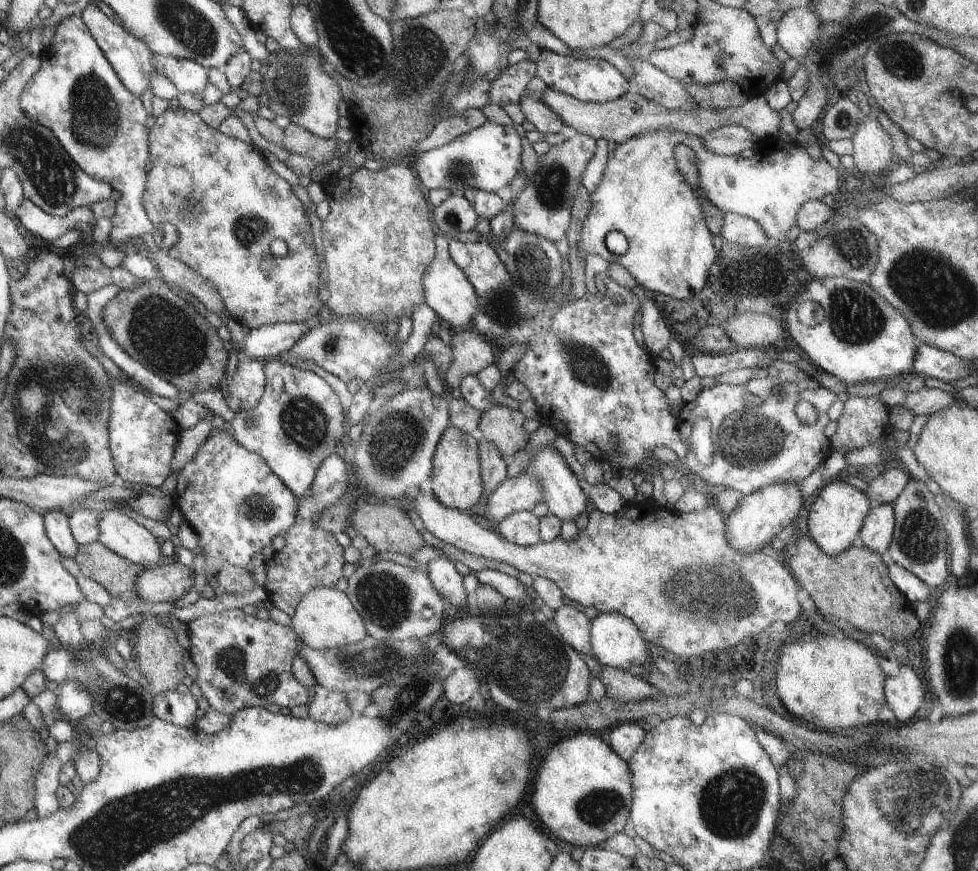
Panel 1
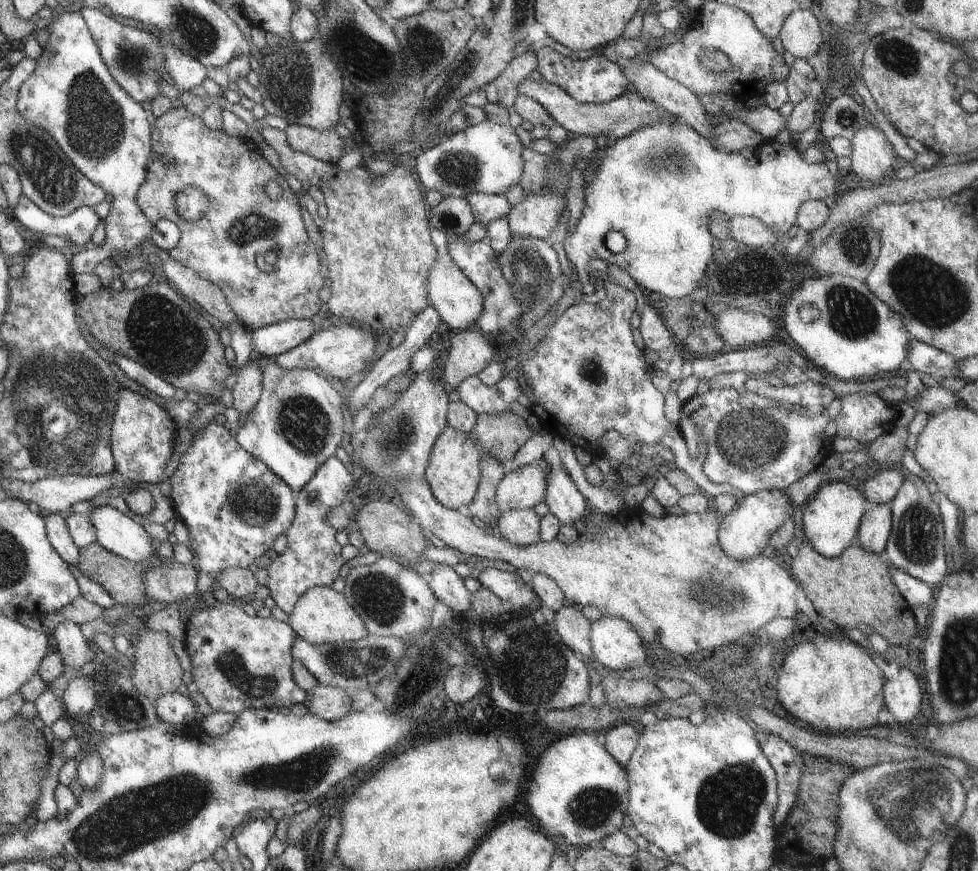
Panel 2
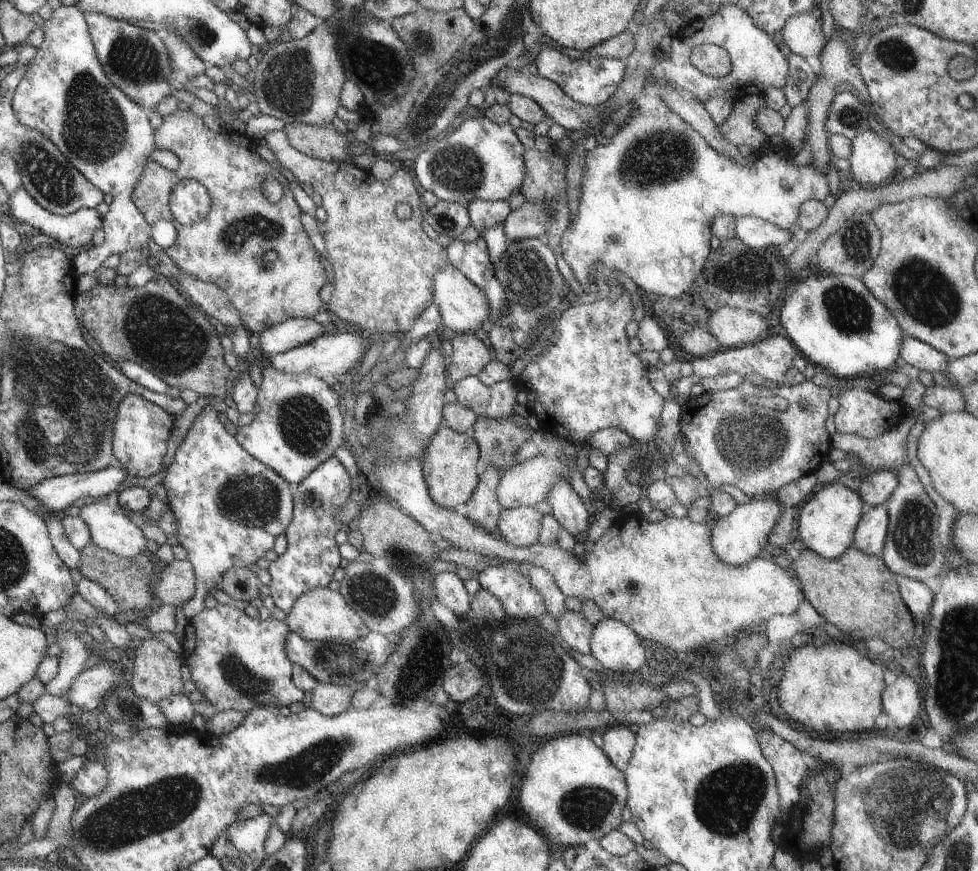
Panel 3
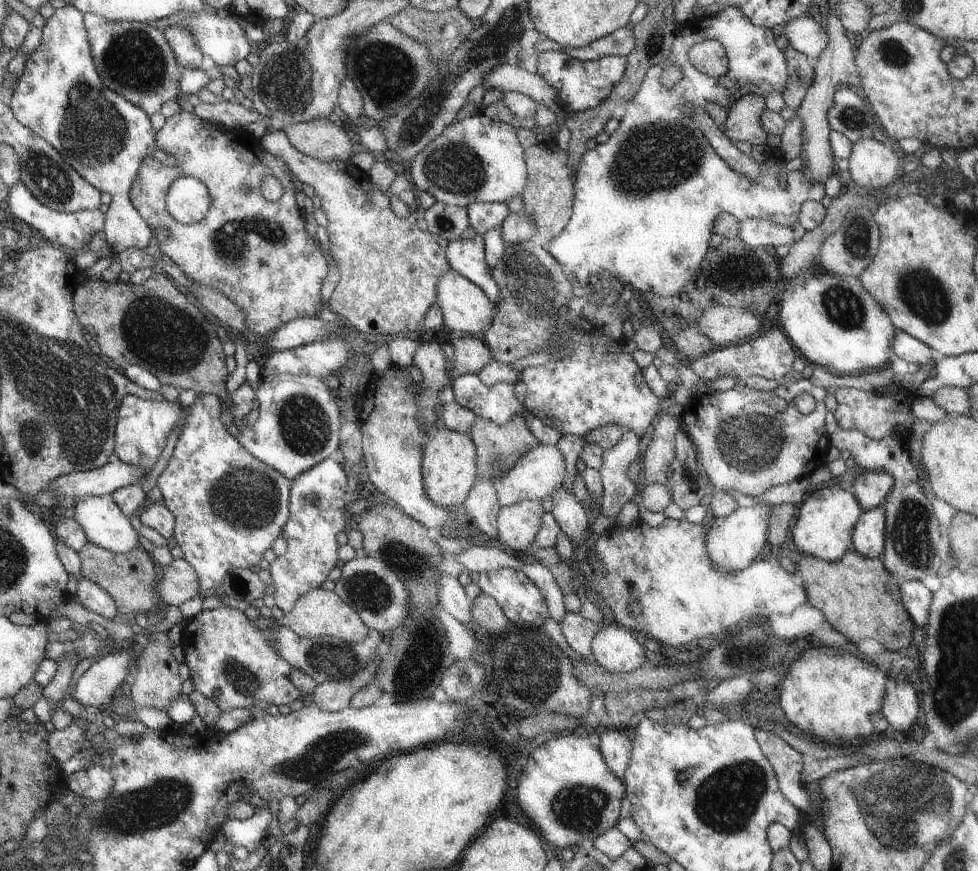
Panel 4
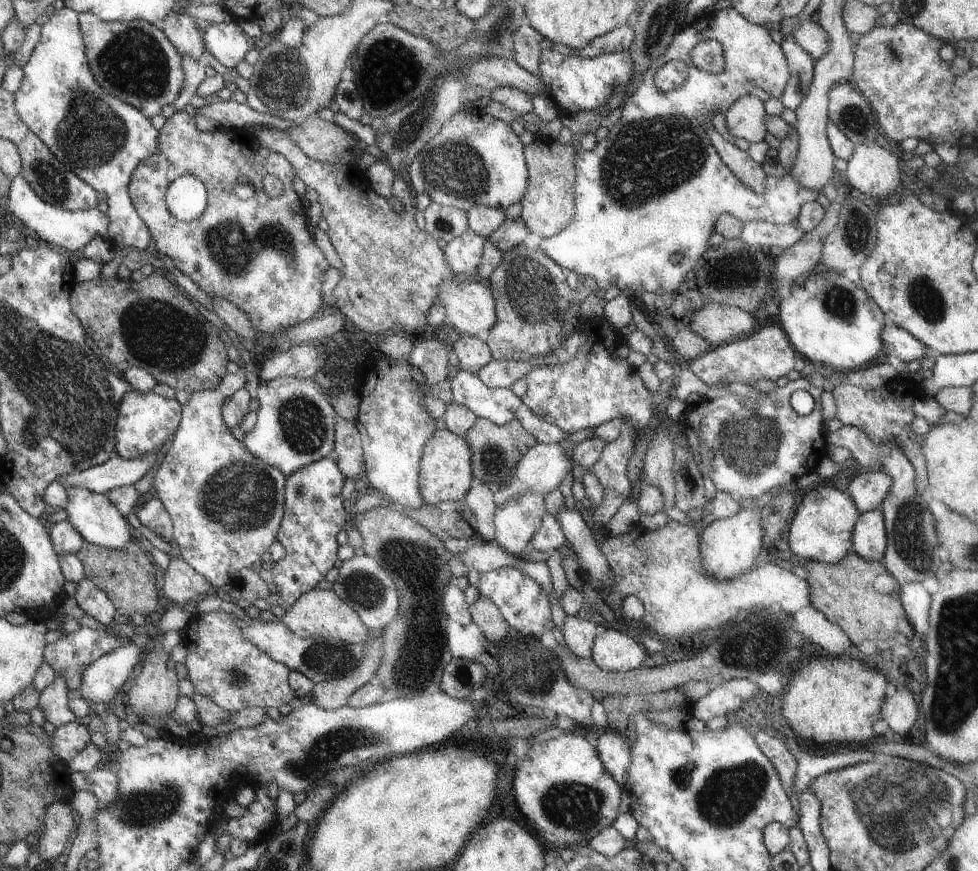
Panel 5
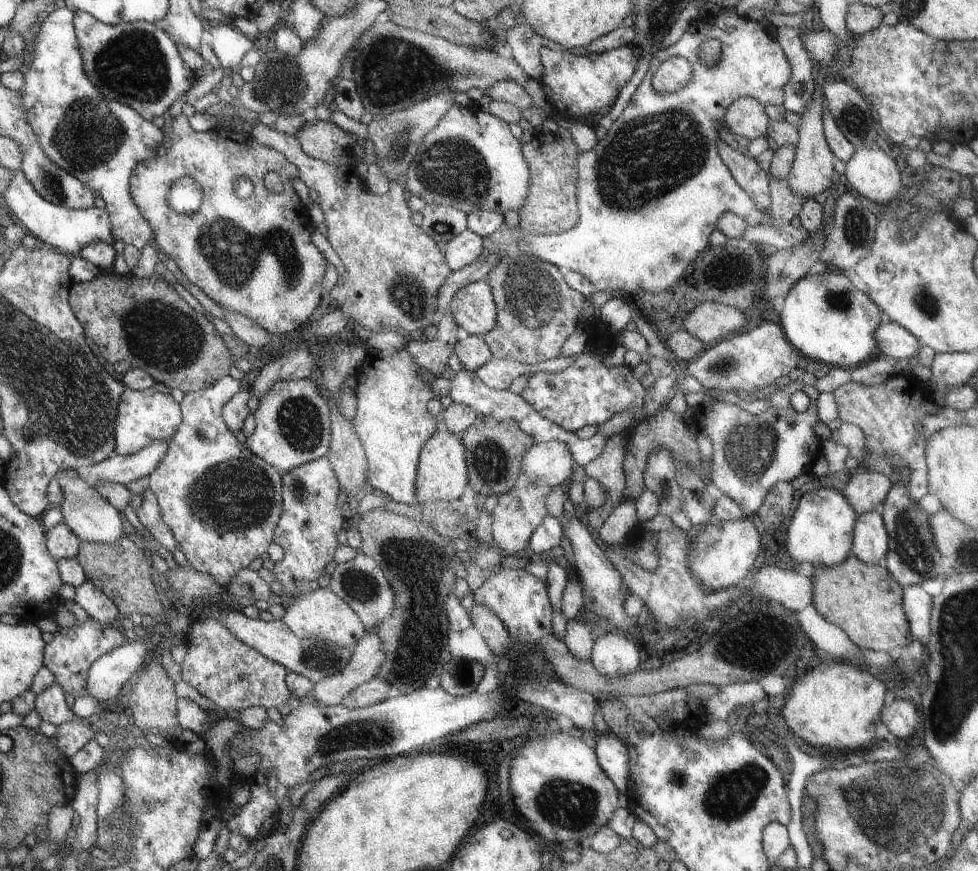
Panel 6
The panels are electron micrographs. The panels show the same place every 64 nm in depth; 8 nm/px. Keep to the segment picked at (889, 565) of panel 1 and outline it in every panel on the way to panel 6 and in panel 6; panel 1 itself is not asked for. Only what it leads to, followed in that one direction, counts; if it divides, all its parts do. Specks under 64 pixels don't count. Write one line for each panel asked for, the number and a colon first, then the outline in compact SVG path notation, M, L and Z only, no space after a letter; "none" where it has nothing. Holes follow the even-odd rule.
2: M889 566L889 574L891 574L893 584L901 592L901 596L905 598L905 602L911 606L911 610L921 608L921 606L931 606L933 596L935 596L935 588L931 588L929 584L897 570L895 566Z
3: M895 576L895 582L897 582L897 590L901 594L901 600L907 606L907 610L911 612L913 620L917 620L917 622L927 620L929 606L933 602L931 590L923 582L903 578L903 576Z
4: M899 582L899 598L903 602L905 612L913 620L915 628L923 630L929 618L929 606L933 594L921 582Z
5: M909 582L909 584L903 584L899 588L899 598L901 598L903 612L905 612L907 620L911 622L913 632L923 638L927 634L927 630L929 630L931 596L925 592L921 582L919 584L917 582Z
6: M903 586L903 612L909 622L909 632L915 642L927 646L931 638L931 610L933 598L921 586Z

